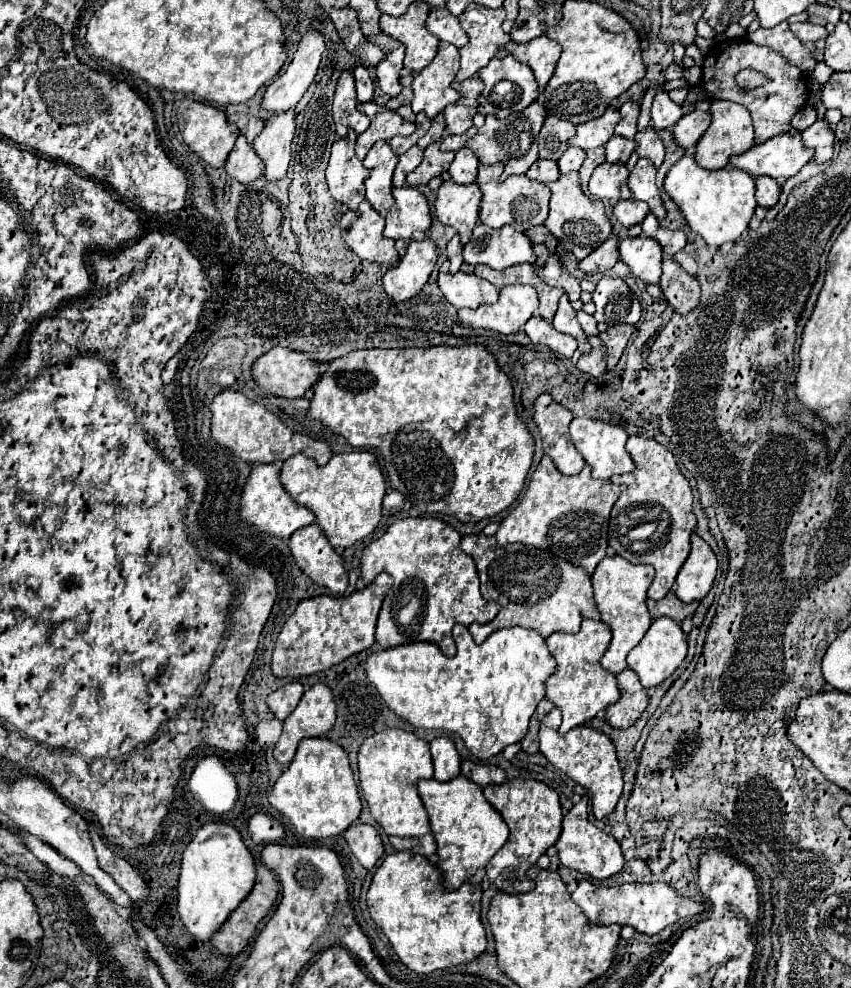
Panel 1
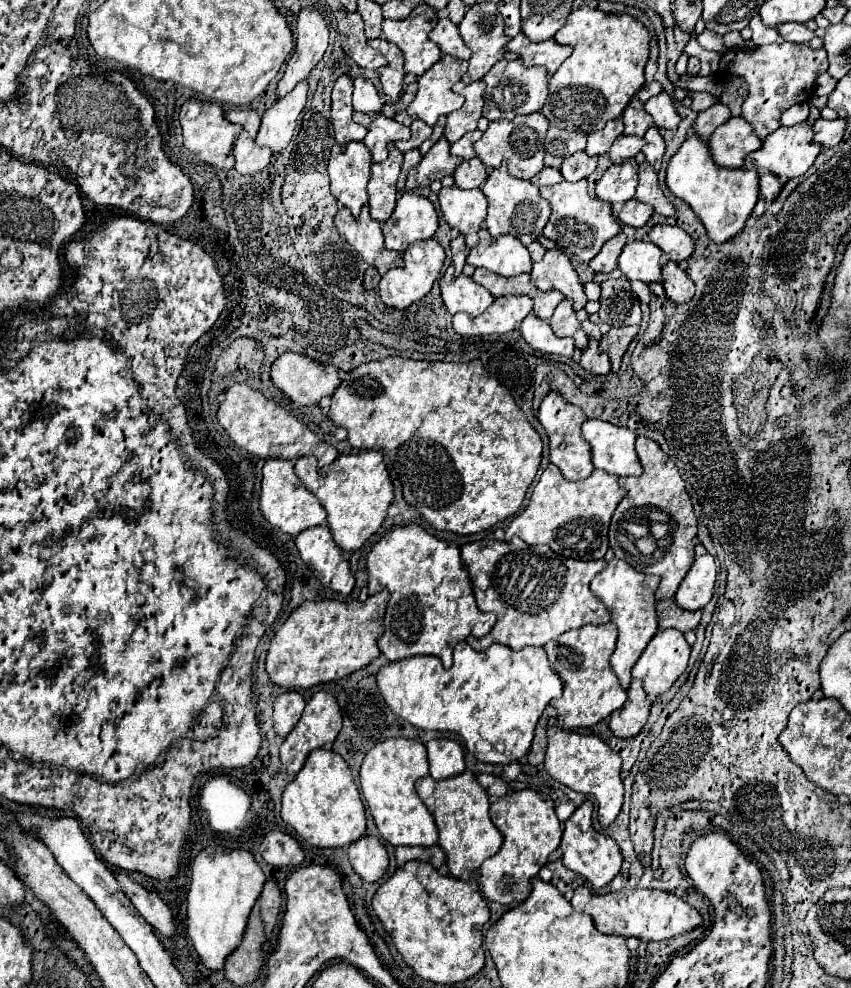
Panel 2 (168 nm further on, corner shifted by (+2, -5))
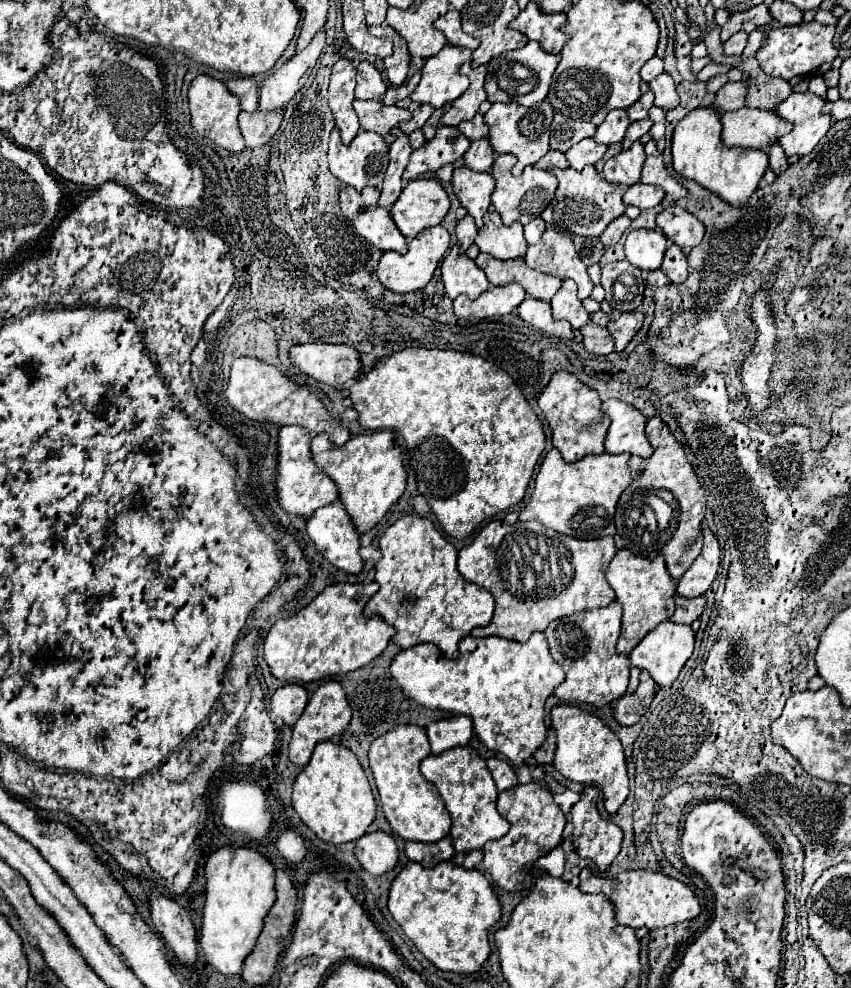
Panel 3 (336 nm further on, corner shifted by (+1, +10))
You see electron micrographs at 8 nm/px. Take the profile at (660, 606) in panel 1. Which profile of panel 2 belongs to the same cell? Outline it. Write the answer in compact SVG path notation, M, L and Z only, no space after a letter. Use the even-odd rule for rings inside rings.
M675 600L659 602L657 612L659 612L659 630L675 628L679 632L689 632L695 630L701 620L701 612L685 612L675 604Z

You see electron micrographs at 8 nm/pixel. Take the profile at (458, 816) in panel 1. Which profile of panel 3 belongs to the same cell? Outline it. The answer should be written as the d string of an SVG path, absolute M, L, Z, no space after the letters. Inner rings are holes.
M460 747L444 751L440 755L428 755L422 761L420 771L430 783L434 783L446 809L450 809L450 837L456 853L482 849L484 843L500 839L508 831L508 821L504 821L504 817L500 817L500 813L496 811L498 791L492 781L492 775L488 773L484 759L474 749Z

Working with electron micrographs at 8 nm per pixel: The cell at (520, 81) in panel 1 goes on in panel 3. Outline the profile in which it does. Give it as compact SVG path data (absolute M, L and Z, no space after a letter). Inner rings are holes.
M528 41L522 49L492 57L488 61L488 77L486 77L488 101L504 103L504 105L516 101L526 107L530 107L532 103L544 101L544 97L550 89L550 81L552 81L552 73L556 69L556 65L558 65L558 57L542 51L536 41Z

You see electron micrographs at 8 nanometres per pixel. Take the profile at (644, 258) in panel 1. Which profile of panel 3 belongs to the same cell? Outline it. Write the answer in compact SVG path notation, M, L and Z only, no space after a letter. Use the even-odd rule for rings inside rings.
M634 229L626 237L626 259L640 269L658 269L666 251L666 237L658 229Z

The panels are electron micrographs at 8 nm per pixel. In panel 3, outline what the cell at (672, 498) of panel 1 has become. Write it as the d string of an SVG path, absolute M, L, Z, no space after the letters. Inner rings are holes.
M660 417L648 419L646 437L648 437L654 453L650 459L634 455L630 457L628 466L633 481L624 489L624 493L618 499L614 523L616 523L618 535L624 539L626 549L630 549L634 555L646 557L646 559L654 559L656 555L662 555L666 559L670 577L680 579L702 551L700 523L704 519L706 497L704 497L704 489L700 487L700 483L696 479L696 473L692 471L692 465L688 463L688 459L684 455L682 445L672 437L670 429L660 421ZM660 489L666 489L674 495L674 511L672 511L670 521L666 525L656 523L656 531L654 531L642 513L640 501L646 501L646 493L656 493Z

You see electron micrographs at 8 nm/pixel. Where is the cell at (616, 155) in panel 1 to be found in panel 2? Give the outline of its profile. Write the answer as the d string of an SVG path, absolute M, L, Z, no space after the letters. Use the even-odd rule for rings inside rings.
M619 136L619 140L615 140L615 144L609 150L611 162L613 164L621 164L627 158L633 158L637 152L641 152L641 148L645 146L643 138L635 138L635 136Z

